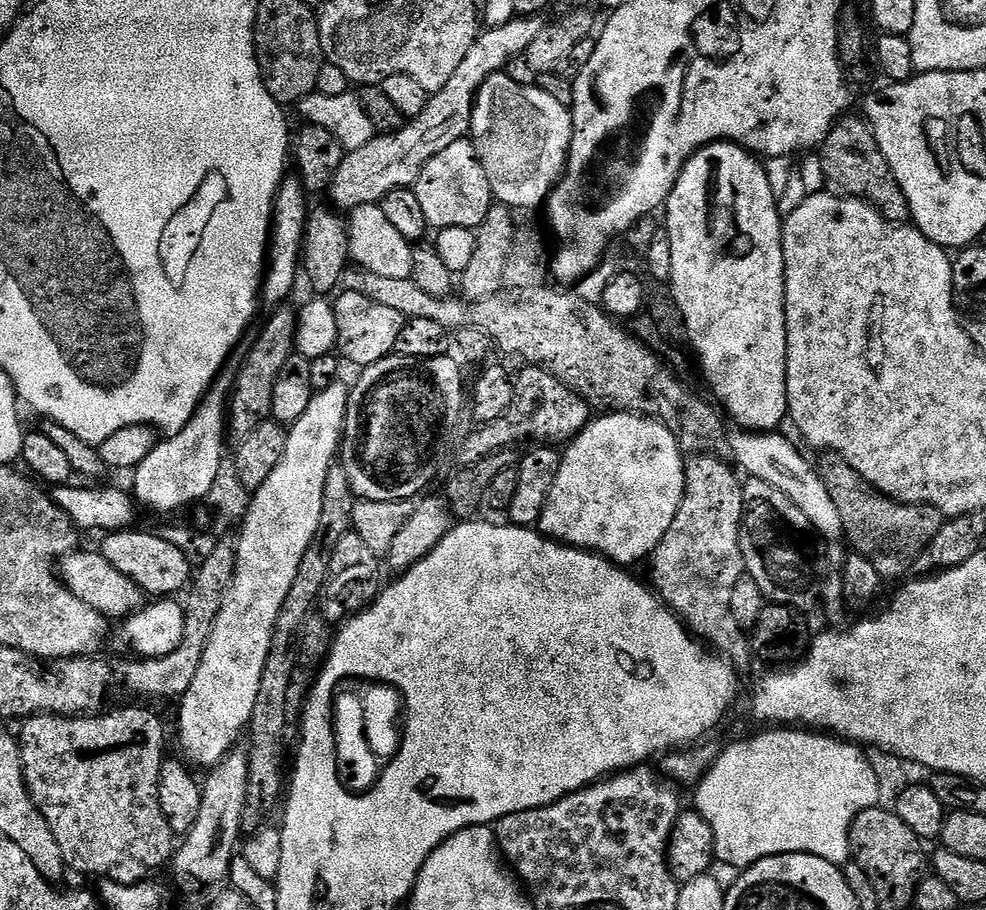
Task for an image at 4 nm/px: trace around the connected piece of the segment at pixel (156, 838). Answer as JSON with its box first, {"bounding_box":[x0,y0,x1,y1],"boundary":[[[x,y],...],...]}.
{"bounding_box":[18,708,174,884],"boundary":[[[124,708],[121,712],[89,714],[86,716],[38,716],[27,717],[18,731],[20,757],[24,766],[24,777],[28,783],[28,792],[32,800],[40,808],[40,813],[46,818],[50,830],[54,830],[54,838],[58,838],[58,846],[62,849],[62,858],[69,869],[85,872],[88,876],[100,876],[104,880],[113,880],[119,884],[142,884],[155,868],[171,861],[174,856],[174,833],[167,821],[166,815],[159,805],[159,774],[166,759],[164,753],[164,724],[148,708]]]}

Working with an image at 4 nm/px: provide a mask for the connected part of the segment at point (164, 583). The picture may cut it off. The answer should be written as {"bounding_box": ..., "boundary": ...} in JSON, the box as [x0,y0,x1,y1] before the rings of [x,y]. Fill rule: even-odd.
{"bounding_box":[102,530,194,598],"boundary":[[[135,530],[112,531],[107,533],[103,538],[104,548],[102,555],[114,570],[122,570],[130,582],[137,584],[141,590],[152,598],[172,598],[175,592],[183,593],[189,587],[190,581],[194,575],[194,567],[188,560],[179,543],[167,540],[164,536],[155,536],[152,532],[134,532]]]}

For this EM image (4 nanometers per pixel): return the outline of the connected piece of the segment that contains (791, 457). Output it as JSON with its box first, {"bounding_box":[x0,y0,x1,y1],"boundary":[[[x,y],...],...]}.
{"bounding_box":[730,431,846,545],"boundary":[[[733,431],[730,436],[731,453],[736,454],[737,460],[749,472],[747,475],[751,479],[770,482],[770,486],[782,490],[782,494],[786,494],[790,498],[790,502],[794,502],[794,506],[798,506],[798,510],[802,510],[802,514],[806,514],[806,518],[810,518],[810,522],[820,531],[820,537],[825,542],[832,545],[838,543],[840,539],[843,541],[846,533],[842,514],[838,512],[838,506],[834,506],[834,498],[830,498],[830,490],[826,490],[823,475],[817,468],[815,470],[803,454],[781,434],[780,432]]]}

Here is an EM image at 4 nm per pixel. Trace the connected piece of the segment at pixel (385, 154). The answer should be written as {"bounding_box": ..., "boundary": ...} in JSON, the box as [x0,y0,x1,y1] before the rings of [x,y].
{"bounding_box":[327,15,545,210],"boundary":[[[517,15],[504,26],[481,31],[466,58],[462,58],[462,66],[454,70],[454,75],[442,91],[429,95],[426,110],[422,110],[420,116],[409,119],[397,132],[378,134],[366,142],[366,146],[345,155],[327,191],[327,195],[332,196],[331,203],[337,209],[351,210],[367,204],[379,204],[386,194],[399,188],[412,188],[434,154],[442,154],[446,146],[454,146],[456,140],[463,140],[471,133],[476,95],[486,78],[505,71],[516,56],[524,56],[530,42],[538,38],[544,25],[545,21],[539,15]]]}

